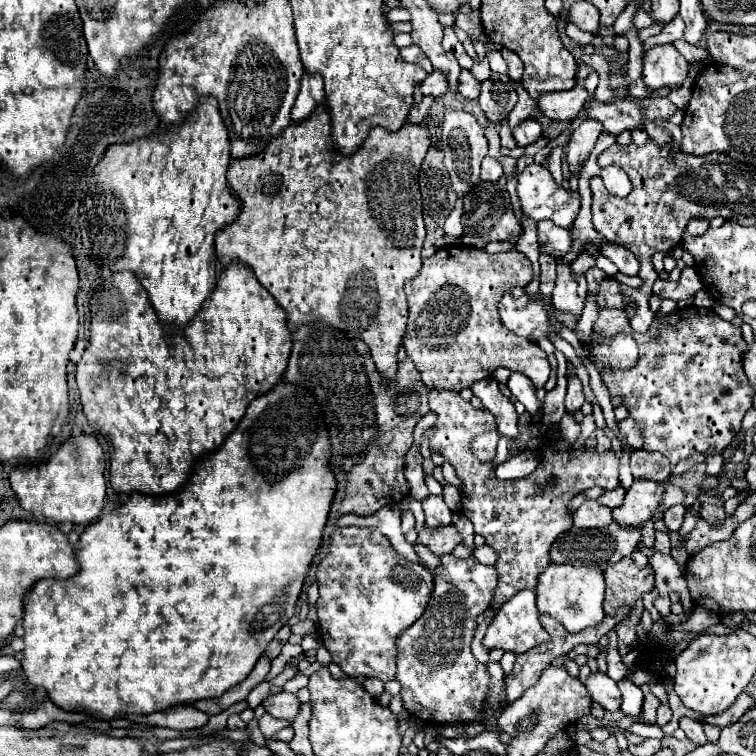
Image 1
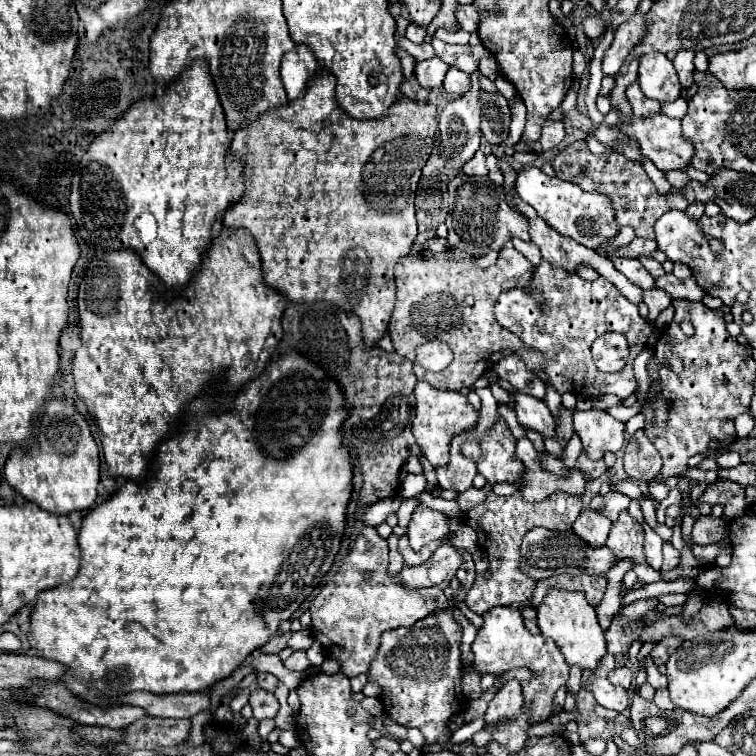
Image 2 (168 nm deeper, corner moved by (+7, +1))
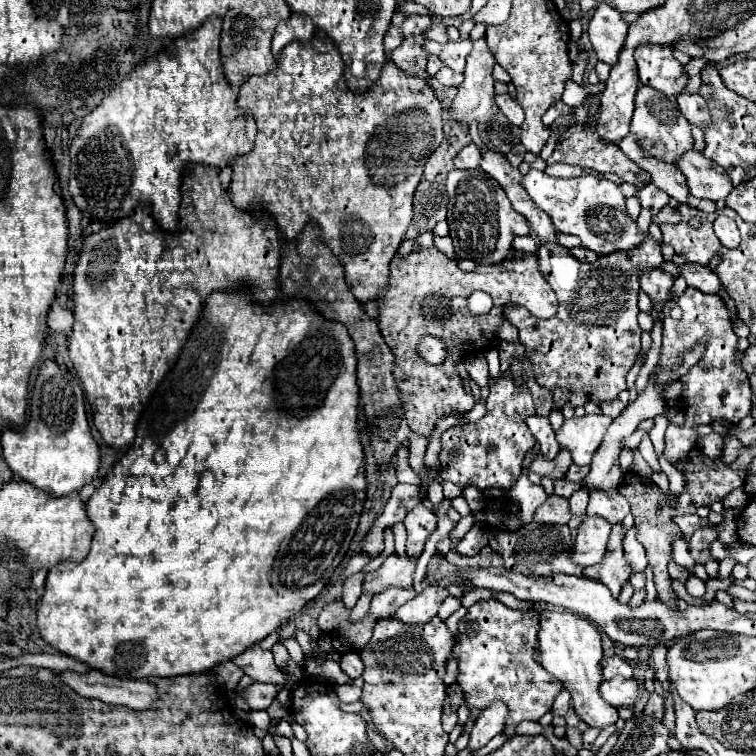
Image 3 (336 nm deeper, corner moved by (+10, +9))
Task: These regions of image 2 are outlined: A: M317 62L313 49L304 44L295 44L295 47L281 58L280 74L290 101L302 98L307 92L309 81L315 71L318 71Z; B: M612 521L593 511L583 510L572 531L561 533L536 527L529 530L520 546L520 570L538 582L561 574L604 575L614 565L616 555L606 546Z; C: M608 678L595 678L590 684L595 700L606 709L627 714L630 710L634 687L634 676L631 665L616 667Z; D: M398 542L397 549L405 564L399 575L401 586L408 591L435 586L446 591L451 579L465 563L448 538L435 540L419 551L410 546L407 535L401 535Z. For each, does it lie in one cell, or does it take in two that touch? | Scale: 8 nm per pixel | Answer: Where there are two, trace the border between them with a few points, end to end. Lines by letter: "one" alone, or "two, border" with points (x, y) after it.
A: one
B: two, border (572, 531), (590, 546), (605, 546)
C: two, border (608, 677), (610, 682), (630, 690)
D: two, border (448, 541), (443, 542), (420, 564), (405, 566)

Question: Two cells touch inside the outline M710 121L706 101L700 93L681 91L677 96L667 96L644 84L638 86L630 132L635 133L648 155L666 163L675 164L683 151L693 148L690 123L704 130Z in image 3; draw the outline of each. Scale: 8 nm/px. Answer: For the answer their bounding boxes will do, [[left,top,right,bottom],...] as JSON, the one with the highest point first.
[[630,84,693,164],[676,90,710,130]]

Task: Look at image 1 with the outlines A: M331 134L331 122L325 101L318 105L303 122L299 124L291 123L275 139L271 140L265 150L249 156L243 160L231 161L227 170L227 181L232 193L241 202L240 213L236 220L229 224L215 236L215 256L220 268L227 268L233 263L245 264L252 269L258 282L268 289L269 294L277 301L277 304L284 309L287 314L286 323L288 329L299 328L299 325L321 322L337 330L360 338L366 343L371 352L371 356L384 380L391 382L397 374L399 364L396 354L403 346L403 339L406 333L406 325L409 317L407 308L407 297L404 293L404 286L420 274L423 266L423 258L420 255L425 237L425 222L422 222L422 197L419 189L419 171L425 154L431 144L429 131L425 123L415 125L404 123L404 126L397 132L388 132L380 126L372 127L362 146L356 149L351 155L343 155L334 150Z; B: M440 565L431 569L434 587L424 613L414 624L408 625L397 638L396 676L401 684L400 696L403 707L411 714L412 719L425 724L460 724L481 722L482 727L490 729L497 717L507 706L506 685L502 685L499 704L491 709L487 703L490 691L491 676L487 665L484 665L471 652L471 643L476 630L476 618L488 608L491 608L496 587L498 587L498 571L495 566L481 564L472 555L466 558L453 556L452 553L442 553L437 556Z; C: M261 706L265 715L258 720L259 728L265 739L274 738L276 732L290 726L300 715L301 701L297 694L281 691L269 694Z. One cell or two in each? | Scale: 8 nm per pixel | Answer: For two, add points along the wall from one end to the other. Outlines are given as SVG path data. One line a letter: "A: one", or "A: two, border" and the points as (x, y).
A: one
B: one
C: two, border (265, 712), (267, 711), (274, 717), (286, 719), (291, 723)

